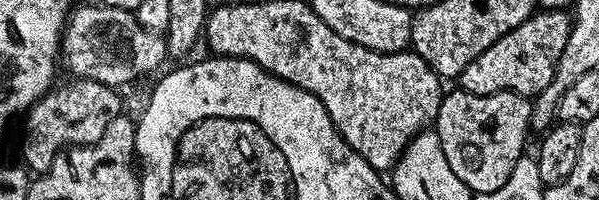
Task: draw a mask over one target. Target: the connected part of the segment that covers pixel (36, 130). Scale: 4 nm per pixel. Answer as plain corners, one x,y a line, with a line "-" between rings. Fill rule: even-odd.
73,78
66,86
60,86
44,94
35,105
29,107
23,118
25,139
21,142
21,154
25,157
24,165
37,176
51,168
55,156
62,150
70,146
90,146
91,143
99,141
107,132
107,124
111,124
111,120
115,120
122,113
121,98
117,95
120,93
112,86
104,86
86,78

